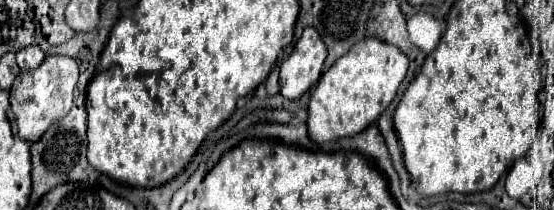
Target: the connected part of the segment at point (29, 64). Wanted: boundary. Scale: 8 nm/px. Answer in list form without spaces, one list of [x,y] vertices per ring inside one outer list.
[[[27,46],[27,50],[17,52],[17,64],[21,70],[35,70],[45,58],[45,52],[39,46]]]

